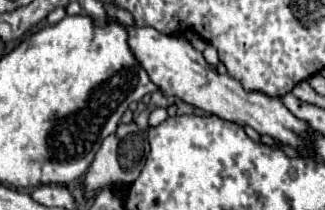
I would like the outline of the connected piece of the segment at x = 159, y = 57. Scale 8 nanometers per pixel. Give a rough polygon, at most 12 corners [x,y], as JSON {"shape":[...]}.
{"shape":[[128,27],[162,95],[304,149],[308,125],[186,39]]}

